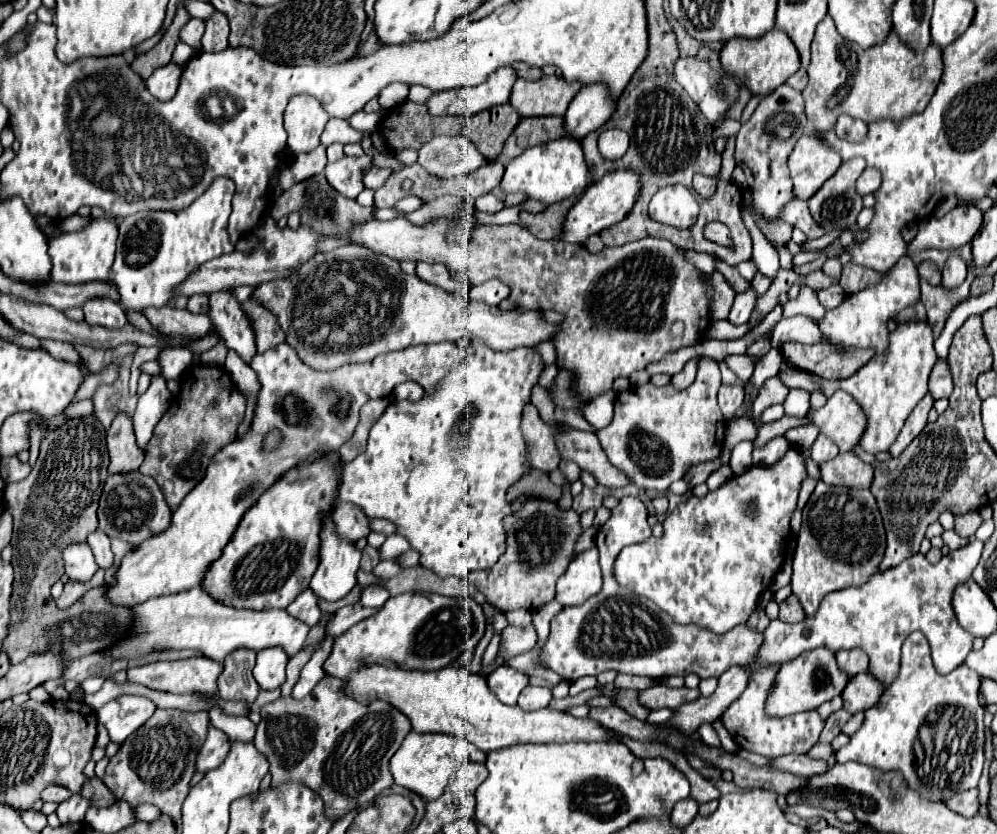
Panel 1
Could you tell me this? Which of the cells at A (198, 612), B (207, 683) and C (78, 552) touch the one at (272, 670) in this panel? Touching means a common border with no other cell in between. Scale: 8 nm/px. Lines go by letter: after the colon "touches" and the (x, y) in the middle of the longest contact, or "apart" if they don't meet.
A: touches (275, 646)
B: apart
C: apart

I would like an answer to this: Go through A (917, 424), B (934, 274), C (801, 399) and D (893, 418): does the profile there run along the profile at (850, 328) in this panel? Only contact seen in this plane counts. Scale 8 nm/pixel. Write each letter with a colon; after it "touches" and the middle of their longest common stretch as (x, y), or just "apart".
A: apart
B: touches (917, 272)
C: apart
D: touches (885, 348)

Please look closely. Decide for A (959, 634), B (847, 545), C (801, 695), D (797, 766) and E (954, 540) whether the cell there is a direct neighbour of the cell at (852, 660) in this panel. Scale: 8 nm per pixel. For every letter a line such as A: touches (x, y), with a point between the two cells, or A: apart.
A: touches (861, 649)
B: apart
C: touches (840, 667)
D: apart
E: apart

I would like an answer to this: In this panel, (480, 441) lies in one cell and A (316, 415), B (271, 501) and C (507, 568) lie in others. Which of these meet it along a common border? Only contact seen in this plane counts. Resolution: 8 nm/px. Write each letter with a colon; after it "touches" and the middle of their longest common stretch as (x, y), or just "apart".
A: touches (441, 380)
B: touches (341, 482)
C: touches (507, 537)

